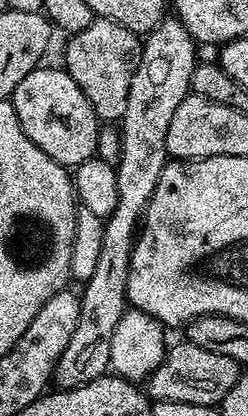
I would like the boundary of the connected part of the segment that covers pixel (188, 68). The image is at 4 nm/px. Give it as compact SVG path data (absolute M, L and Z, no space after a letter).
M175 18L160 21L153 32L143 37L140 49L140 61L134 70L134 78L130 78L130 95L126 98L126 114L119 121L120 128L120 161L115 161L116 177L118 178L118 206L114 206L114 214L104 221L102 234L102 251L98 253L98 266L94 266L94 274L83 281L84 292L79 293L80 313L78 326L74 326L74 334L70 337L70 346L62 350L62 358L58 358L56 369L52 371L52 380L57 389L77 388L86 382L94 382L94 378L105 375L110 368L110 338L114 338L114 330L118 326L118 318L129 307L128 303L128 271L132 246L136 243L138 229L142 223L144 211L148 209L150 198L158 186L158 178L170 157L166 150L166 130L170 130L170 118L174 118L174 110L178 110L178 102L190 95L190 74L194 74L194 66L198 62L198 45L192 36Z

